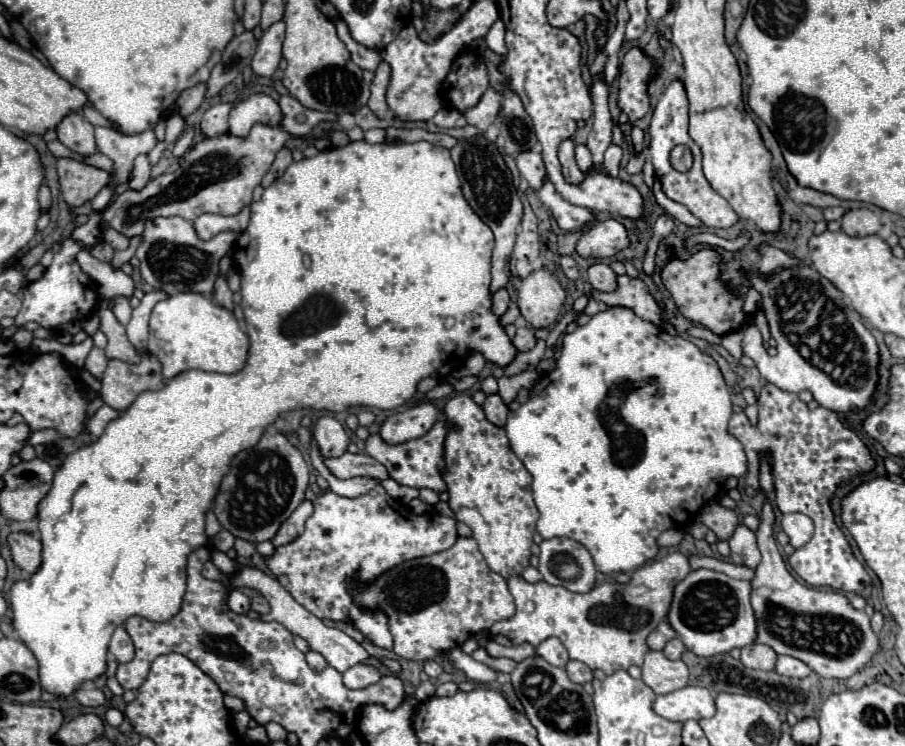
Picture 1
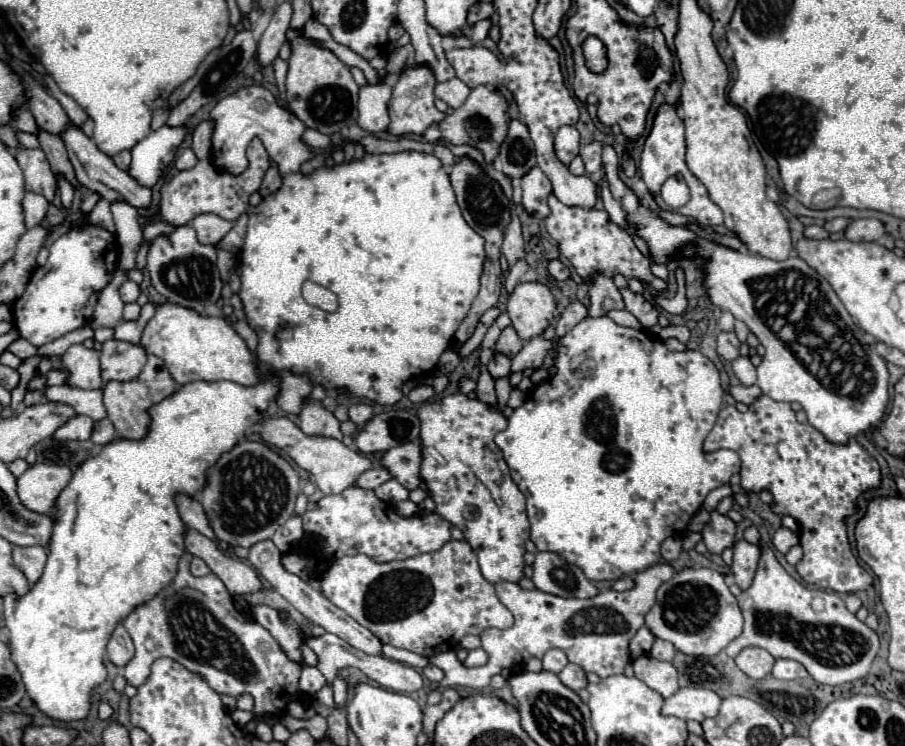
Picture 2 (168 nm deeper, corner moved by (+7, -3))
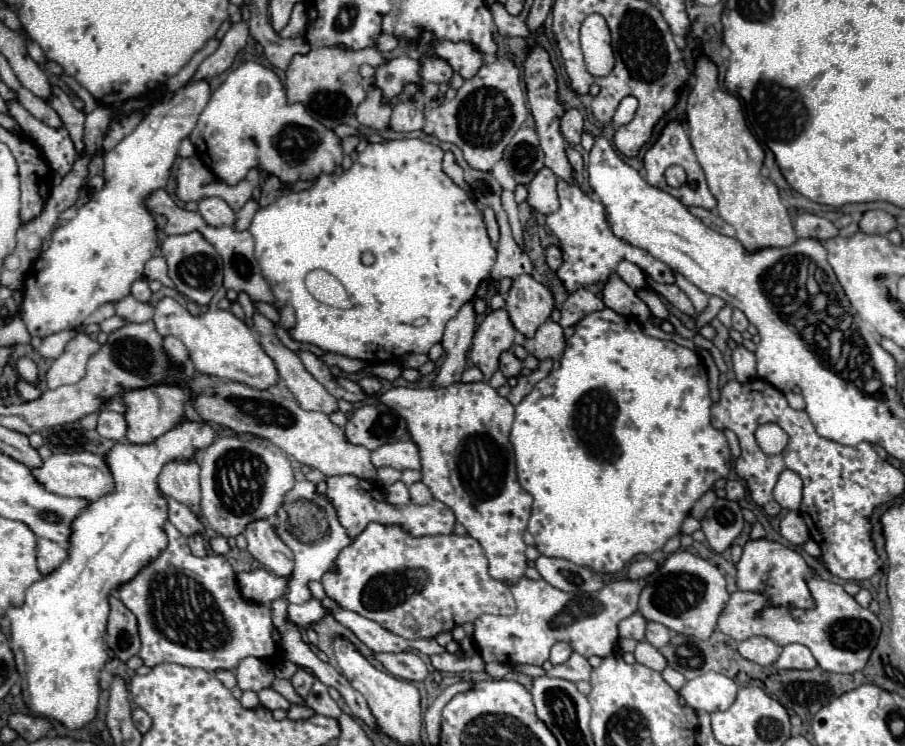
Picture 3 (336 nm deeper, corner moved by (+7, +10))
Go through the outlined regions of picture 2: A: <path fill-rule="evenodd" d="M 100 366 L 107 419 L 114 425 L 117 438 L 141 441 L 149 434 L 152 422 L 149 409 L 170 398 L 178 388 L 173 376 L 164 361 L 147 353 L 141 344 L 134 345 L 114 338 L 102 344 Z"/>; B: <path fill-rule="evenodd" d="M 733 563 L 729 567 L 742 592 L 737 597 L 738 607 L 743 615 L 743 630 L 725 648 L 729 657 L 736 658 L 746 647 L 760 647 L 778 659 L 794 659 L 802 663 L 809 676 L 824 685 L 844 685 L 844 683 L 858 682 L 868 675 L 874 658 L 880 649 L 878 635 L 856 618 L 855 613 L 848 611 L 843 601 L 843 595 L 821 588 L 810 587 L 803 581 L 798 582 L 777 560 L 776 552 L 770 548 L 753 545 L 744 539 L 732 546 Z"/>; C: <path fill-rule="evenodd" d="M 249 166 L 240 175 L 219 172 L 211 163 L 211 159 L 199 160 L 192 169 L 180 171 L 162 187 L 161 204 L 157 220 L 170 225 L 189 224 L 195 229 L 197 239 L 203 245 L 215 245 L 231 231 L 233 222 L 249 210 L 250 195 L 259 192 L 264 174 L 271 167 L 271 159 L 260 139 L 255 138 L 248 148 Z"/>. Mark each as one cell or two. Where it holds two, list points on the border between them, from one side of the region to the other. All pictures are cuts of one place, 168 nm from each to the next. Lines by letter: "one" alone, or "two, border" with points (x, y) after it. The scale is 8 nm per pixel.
A: two, border (149, 354), (145, 365), (132, 380), (110, 380), (103, 384)
B: two, border (762, 548), (752, 582), (742, 591)
C: two, border (232, 222), (213, 212), (203, 212), (197, 214), (189, 223)

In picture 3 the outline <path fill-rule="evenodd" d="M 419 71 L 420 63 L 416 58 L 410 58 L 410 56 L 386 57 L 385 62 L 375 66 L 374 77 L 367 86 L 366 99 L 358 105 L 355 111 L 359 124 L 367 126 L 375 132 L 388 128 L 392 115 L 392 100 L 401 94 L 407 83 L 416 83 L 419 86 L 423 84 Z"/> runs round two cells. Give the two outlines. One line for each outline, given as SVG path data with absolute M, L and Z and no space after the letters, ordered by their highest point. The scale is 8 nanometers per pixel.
M410 56L386 57L385 62L375 66L375 74L372 79L379 90L384 93L385 103L392 102L398 94L401 94L407 83L422 85L420 75L420 63Z
M374 81L367 86L366 99L355 111L356 120L360 125L369 127L375 132L389 127L392 115L392 102L385 103L384 93Z

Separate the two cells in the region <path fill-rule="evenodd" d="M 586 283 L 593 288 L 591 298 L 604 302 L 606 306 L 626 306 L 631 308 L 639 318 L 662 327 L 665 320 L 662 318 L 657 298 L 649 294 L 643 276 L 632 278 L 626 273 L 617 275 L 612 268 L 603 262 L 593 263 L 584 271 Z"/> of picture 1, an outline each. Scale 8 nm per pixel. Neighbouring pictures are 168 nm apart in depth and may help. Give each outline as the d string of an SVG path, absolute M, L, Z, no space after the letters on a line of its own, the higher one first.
M603 262L593 263L584 271L584 278L587 275L586 283L594 290L601 292L612 292L617 289L616 277L612 268Z
M626 273L618 275L616 277L616 290L601 292L592 289L590 296L594 300L604 302L608 307L621 305L631 308L639 318L662 327L665 320L660 313L659 300L657 298L653 300L653 296L649 294L649 288L647 288L647 284L643 282L643 279L645 280L643 276L632 278L632 276L628 276Z

